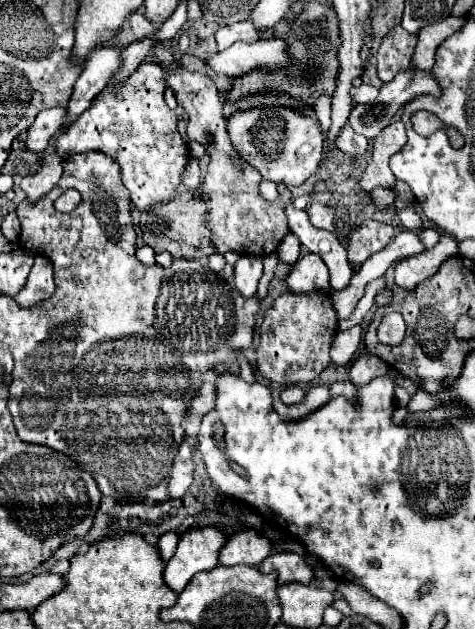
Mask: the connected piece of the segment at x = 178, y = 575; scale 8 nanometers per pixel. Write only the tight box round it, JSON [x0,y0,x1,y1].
[165,526,227,592]

